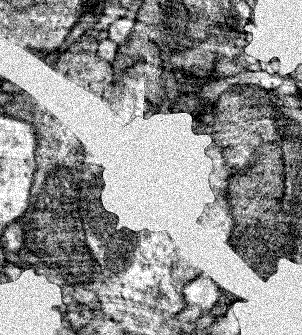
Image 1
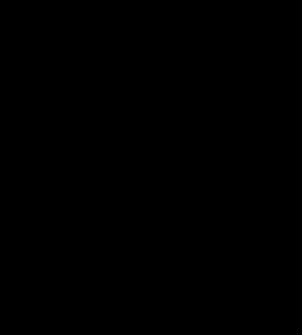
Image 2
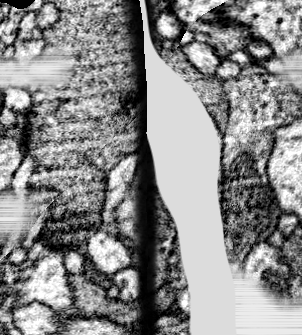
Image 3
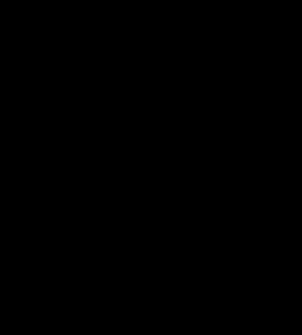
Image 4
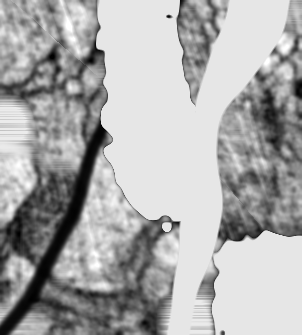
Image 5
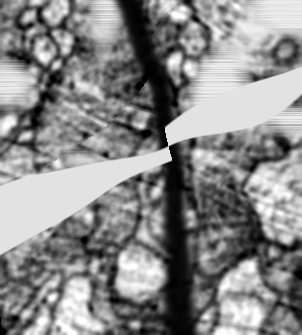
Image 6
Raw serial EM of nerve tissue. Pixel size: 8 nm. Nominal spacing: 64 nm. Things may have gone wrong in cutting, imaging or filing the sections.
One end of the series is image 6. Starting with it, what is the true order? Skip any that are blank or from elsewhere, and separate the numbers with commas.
6, 5, 3, 1

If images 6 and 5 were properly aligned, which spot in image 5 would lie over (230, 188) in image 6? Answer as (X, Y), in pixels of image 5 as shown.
(50, 181)

